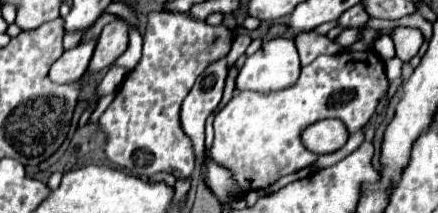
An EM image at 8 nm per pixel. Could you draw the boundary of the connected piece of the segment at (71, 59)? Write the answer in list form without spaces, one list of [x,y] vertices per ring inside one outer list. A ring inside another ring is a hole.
[[[90,39],[90,41],[82,41],[74,49],[64,51],[62,57],[50,67],[50,79],[54,83],[78,81],[88,69],[94,47],[96,47],[96,39]]]

